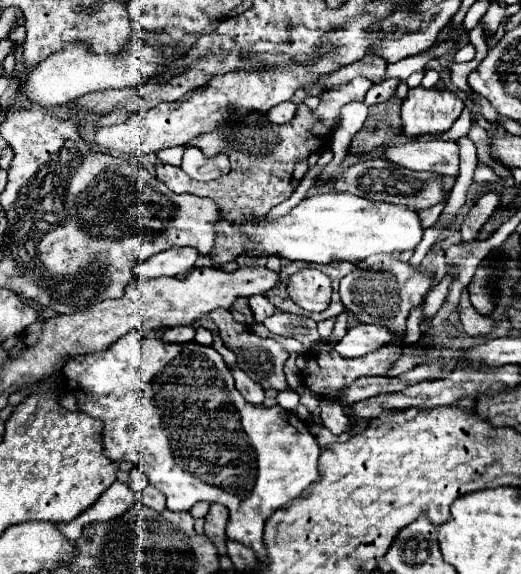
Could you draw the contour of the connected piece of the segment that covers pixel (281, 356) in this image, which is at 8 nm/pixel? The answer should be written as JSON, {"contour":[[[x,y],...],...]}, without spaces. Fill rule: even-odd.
{"contour":[[[213,310],[211,318],[215,320],[215,324],[221,328],[221,336],[223,342],[229,350],[235,352],[237,356],[237,366],[249,374],[257,384],[263,386],[263,390],[267,388],[275,388],[275,390],[283,390],[285,388],[285,376],[283,376],[283,364],[289,358],[289,354],[281,348],[281,344],[277,344],[275,340],[259,340],[255,334],[247,332],[247,326],[237,326],[235,320],[231,318],[229,310]]]}

